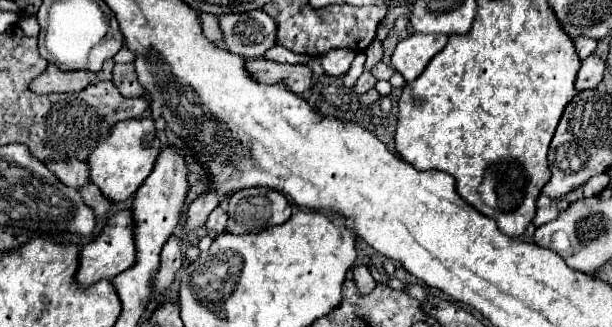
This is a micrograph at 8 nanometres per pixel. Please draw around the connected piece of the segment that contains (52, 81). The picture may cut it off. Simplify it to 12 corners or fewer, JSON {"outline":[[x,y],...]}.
{"outline":[[114,61],[98,73],[60,71],[48,65],[28,87],[30,91],[80,91],[96,81],[110,81]]}

